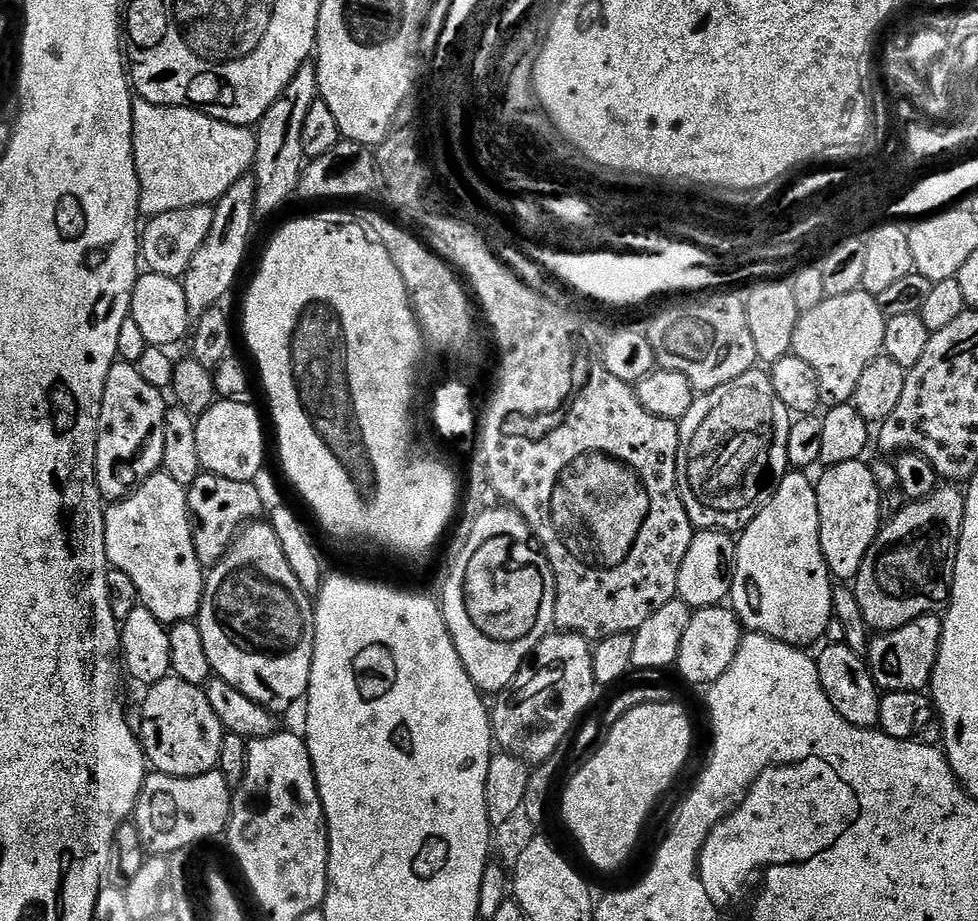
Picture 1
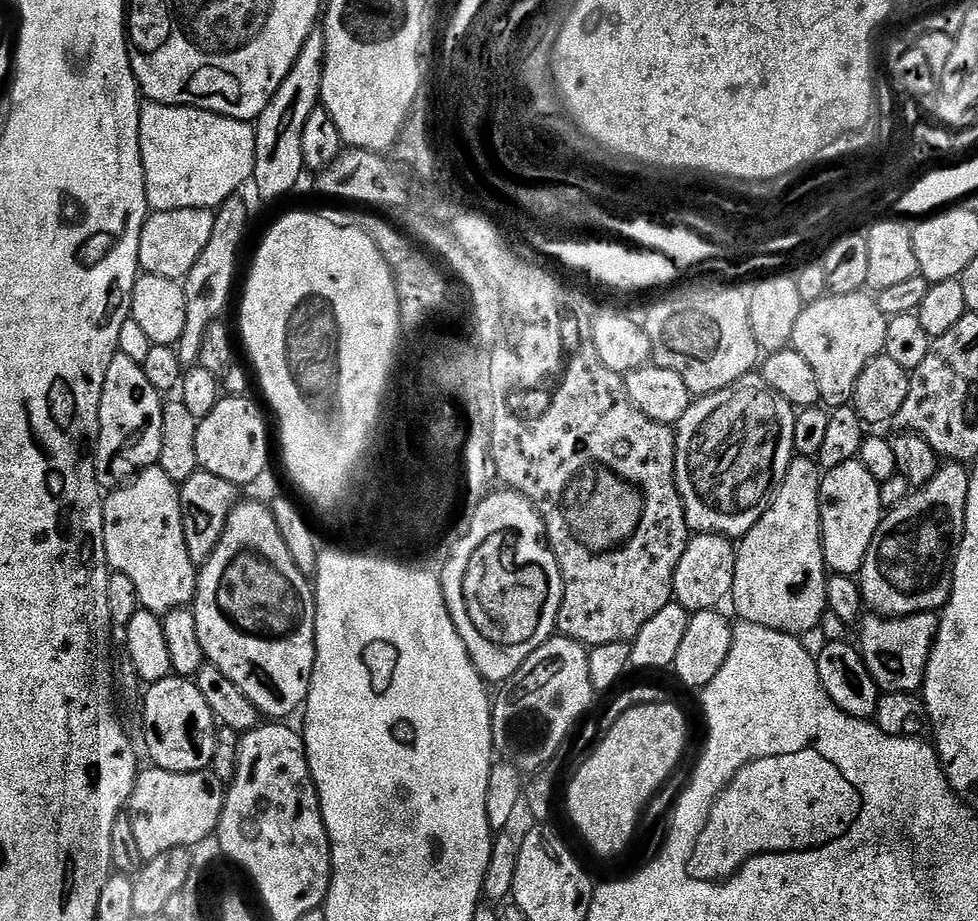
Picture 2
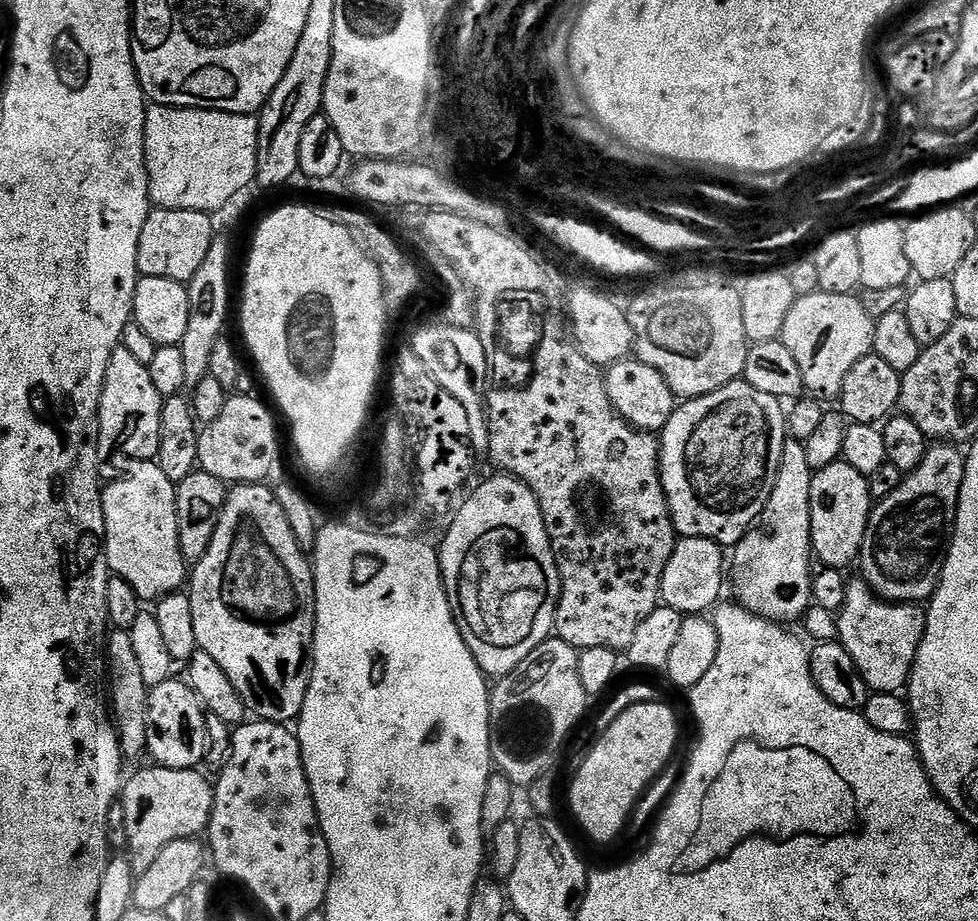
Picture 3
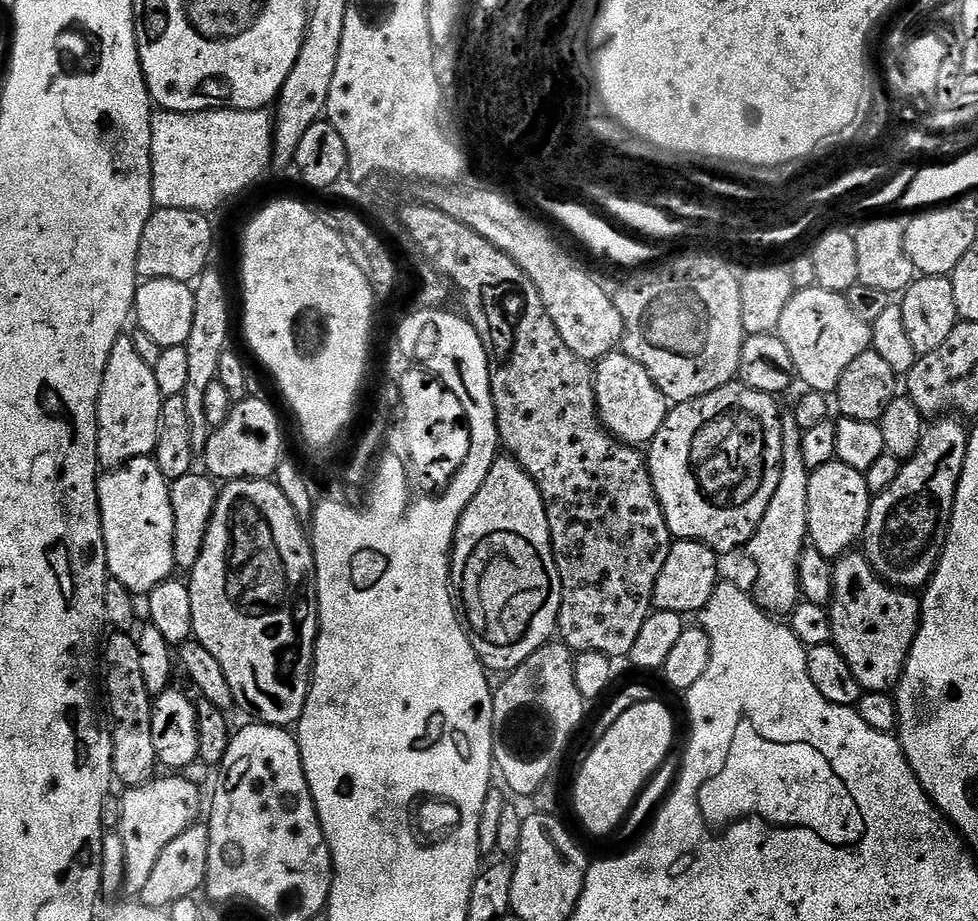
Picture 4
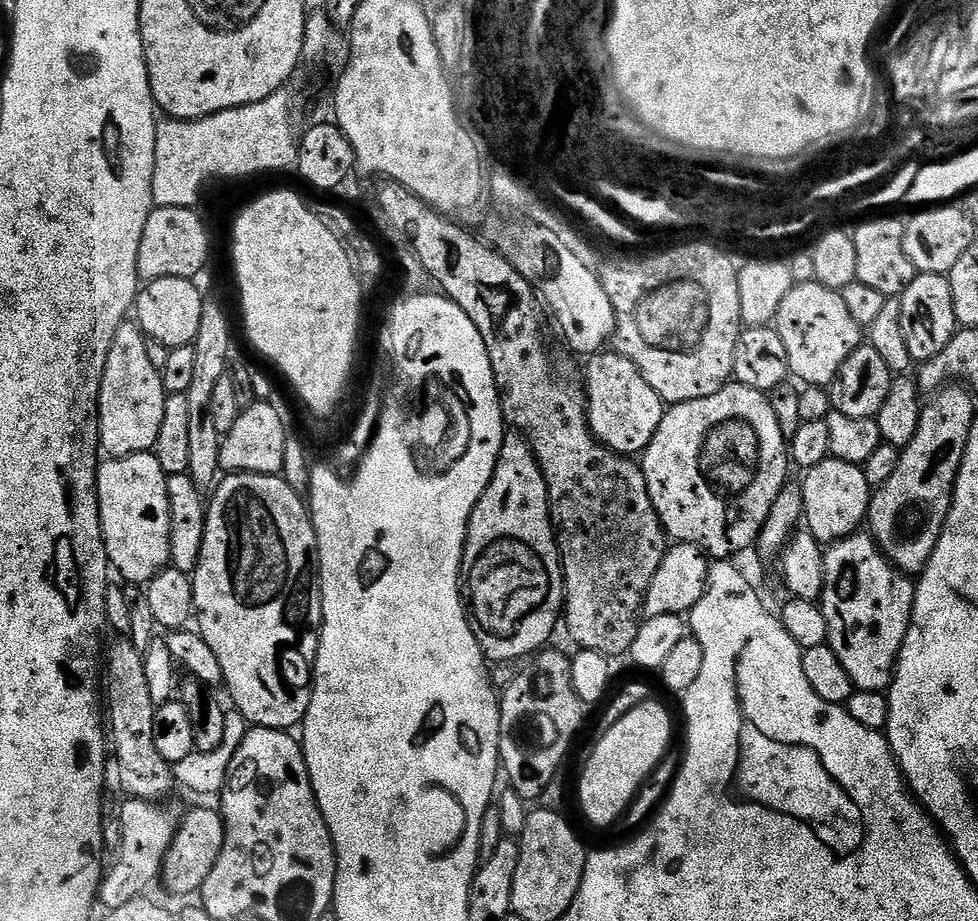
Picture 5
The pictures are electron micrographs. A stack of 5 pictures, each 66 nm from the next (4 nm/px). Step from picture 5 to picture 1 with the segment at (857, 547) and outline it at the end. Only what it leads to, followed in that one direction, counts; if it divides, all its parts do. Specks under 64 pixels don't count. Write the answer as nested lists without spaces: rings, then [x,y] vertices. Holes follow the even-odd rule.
[[[929,614],[893,632],[873,635],[868,641],[866,659],[877,688],[884,692],[924,692],[932,682],[943,629],[943,619]]]

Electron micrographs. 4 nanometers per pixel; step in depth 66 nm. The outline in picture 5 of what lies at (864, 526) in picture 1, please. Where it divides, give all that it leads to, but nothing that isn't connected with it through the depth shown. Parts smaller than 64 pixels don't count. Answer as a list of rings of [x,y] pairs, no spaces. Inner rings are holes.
[[[829,458],[818,466],[803,473],[804,514],[803,523],[807,531],[821,545],[836,543],[846,536],[851,536],[868,519],[868,507],[872,501],[874,489],[866,482],[863,467],[858,464]]]

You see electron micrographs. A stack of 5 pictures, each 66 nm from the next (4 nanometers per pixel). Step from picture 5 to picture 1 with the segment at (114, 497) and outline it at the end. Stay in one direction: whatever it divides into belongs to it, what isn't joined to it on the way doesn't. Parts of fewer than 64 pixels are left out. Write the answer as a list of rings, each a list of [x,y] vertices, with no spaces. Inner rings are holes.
[[[163,470],[147,476],[123,500],[107,505],[104,533],[109,565],[122,570],[122,574],[130,574],[140,595],[140,604],[150,610],[154,618],[158,618],[166,626],[171,626],[180,620],[195,621],[199,617],[206,572],[194,550],[192,524],[188,520],[188,490],[185,485],[174,482],[174,478],[170,478],[170,474]]]

